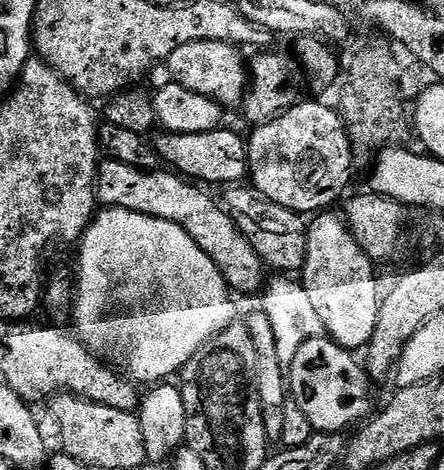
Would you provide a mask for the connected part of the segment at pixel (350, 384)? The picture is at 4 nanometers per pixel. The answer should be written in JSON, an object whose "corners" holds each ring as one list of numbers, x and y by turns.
{"corners":[[322,335,312,337,299,347,295,363,287,371,287,384,292,397,303,407,303,415,311,419,318,433,340,433,343,426,337,421,361,423,370,416,369,385,371,378,362,362,350,350,344,349]]}

